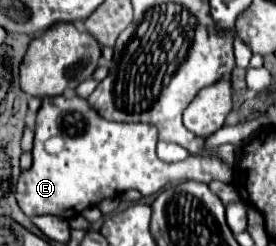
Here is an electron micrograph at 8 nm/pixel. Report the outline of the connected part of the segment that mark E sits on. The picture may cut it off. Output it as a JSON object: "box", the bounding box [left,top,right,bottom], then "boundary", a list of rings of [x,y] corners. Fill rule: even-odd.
{"box":[17,95,233,219],"boundary":[[[77,95],[45,97],[37,113],[33,165],[19,177],[17,203],[29,217],[57,215],[61,219],[75,219],[83,209],[95,207],[103,199],[113,199],[127,189],[137,189],[141,195],[153,195],[169,183],[187,179],[201,183],[231,183],[233,179],[233,167],[219,163],[215,155],[193,155],[179,163],[165,163],[155,155],[155,145],[157,129],[149,123],[107,121]],[[51,135],[61,135],[65,139],[65,149],[57,155],[45,151],[45,141]]]}

